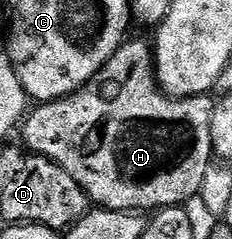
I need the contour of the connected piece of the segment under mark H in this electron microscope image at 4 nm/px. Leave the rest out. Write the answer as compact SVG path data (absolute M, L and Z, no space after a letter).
M124 40L122 47L93 75L93 79L88 85L82 85L76 93L71 93L68 97L63 97L59 101L45 101L36 104L34 108L26 114L25 120L21 125L21 134L23 133L22 144L30 152L40 153L42 157L47 157L50 161L56 161L62 169L69 171L77 179L77 183L82 185L88 198L98 208L111 209L115 213L133 213L136 211L158 211L160 209L170 209L172 207L182 206L190 197L199 196L199 188L202 179L208 168L213 165L213 154L211 151L211 110L213 101L210 96L201 97L169 97L159 88L158 81L155 80L155 69L153 62L153 45L150 40L131 41Z

